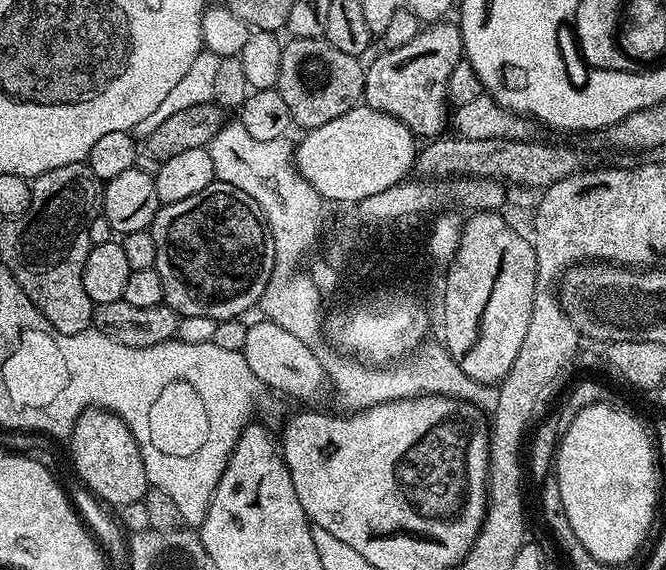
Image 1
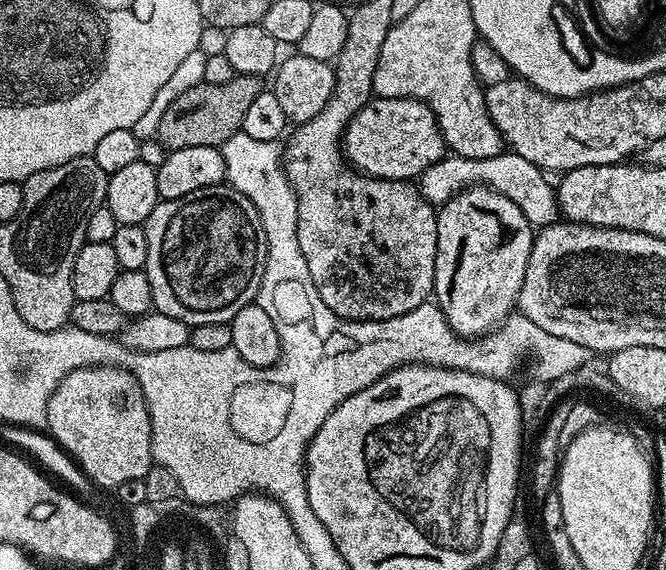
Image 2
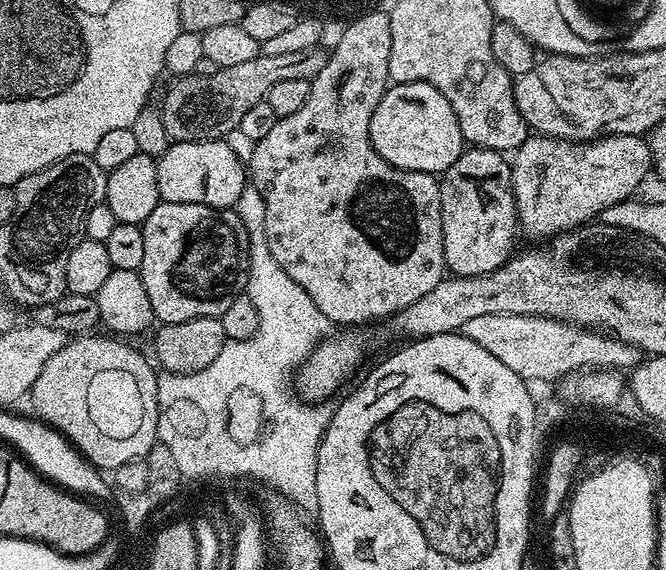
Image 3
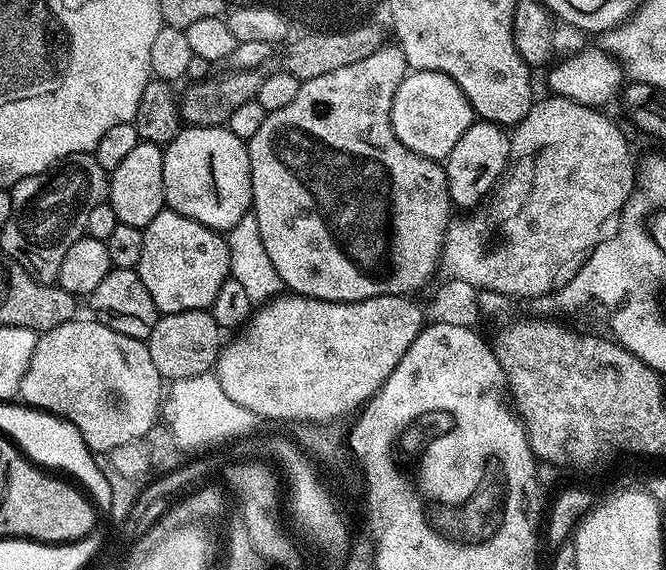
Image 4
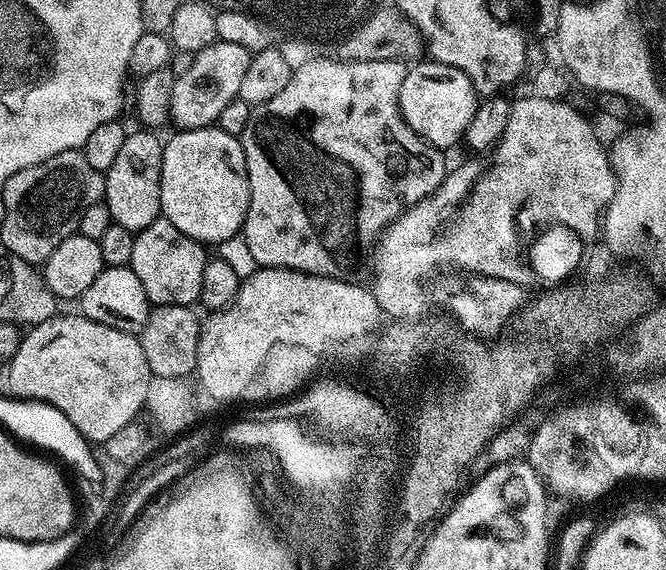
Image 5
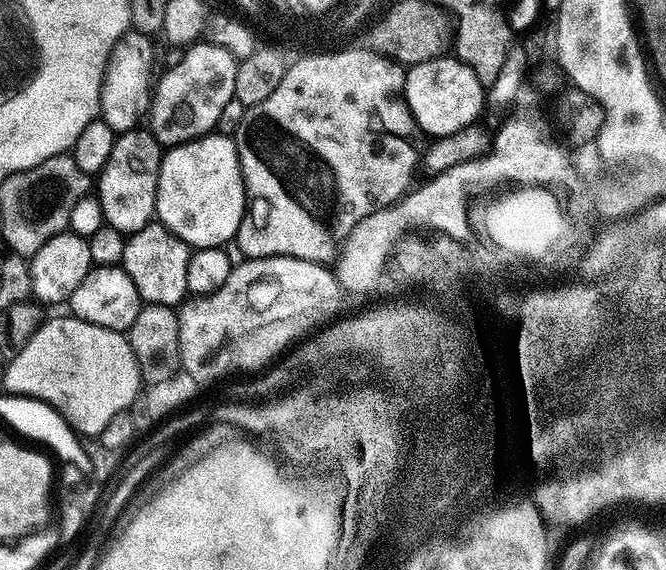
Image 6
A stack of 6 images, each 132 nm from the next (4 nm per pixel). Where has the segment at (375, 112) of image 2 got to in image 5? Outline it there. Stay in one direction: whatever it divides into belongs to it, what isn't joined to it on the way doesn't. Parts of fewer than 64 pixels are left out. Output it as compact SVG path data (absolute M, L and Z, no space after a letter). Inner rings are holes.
M435 62L420 63L409 67L402 82L400 113L425 142L434 148L448 150L451 144L461 143L466 126L470 126L470 118L476 113L478 94L462 70Z

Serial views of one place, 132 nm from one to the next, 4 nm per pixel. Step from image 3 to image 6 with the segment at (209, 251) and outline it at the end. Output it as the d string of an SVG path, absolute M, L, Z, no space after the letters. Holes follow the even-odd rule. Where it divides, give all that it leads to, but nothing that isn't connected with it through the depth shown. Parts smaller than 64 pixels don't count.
M153 222L142 226L142 230L131 233L125 239L120 264L124 272L130 274L130 282L134 282L134 286L138 286L138 294L144 304L161 304L167 308L176 308L183 304L189 295L189 290L186 286L186 266L190 266L192 254L193 249L185 240L175 236L164 224Z

